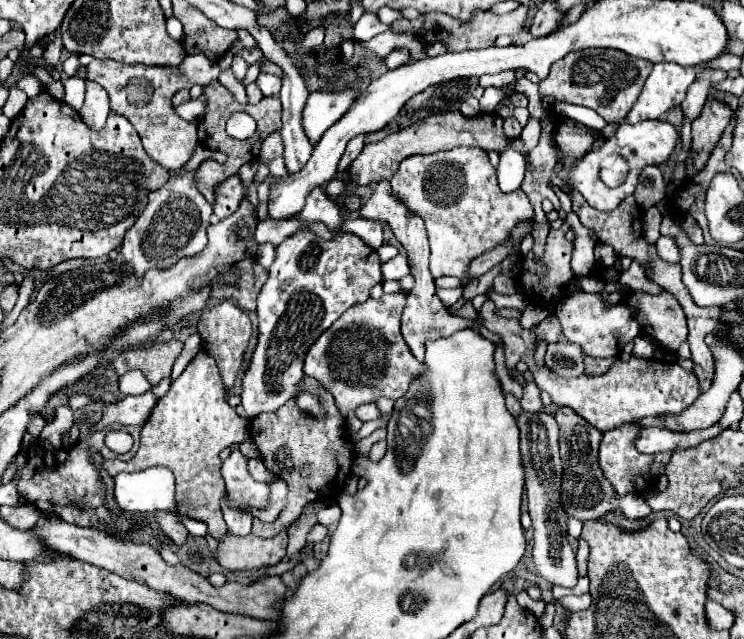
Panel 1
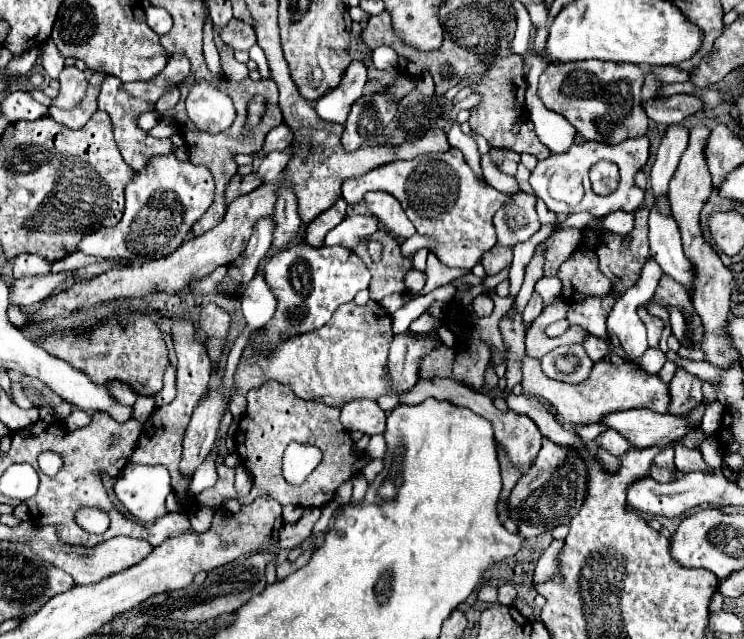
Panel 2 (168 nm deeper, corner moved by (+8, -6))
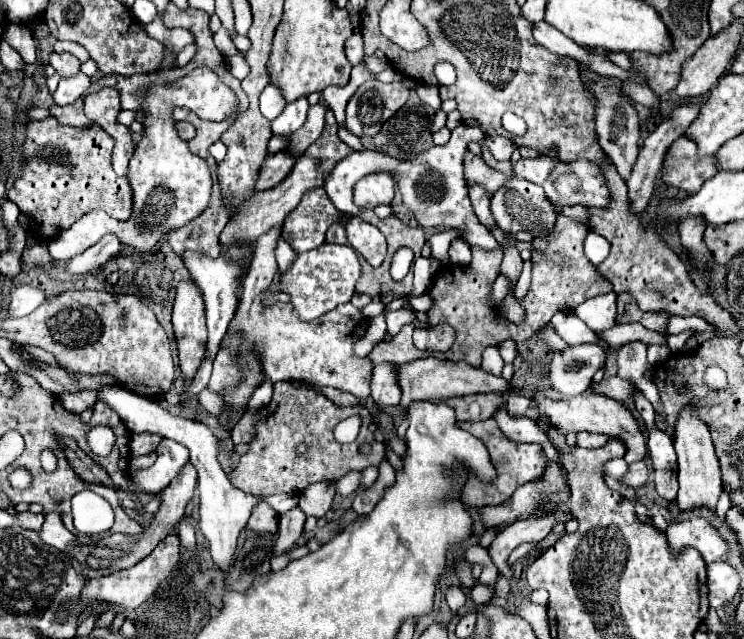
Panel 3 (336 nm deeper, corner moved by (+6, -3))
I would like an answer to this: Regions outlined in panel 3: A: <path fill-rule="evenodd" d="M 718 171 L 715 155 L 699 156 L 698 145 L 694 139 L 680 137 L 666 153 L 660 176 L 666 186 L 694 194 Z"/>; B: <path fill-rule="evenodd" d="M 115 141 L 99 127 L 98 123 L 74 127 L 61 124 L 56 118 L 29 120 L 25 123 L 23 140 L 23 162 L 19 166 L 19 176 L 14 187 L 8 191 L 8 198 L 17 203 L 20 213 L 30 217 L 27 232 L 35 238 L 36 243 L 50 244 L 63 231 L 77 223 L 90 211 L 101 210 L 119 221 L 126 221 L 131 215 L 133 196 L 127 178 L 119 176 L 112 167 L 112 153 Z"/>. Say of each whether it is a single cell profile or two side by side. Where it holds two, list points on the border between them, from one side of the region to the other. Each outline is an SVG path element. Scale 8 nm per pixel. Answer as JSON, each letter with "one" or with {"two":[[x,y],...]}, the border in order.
{"A":"one","B":"one"}

